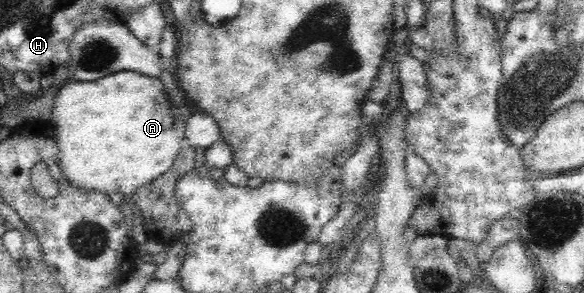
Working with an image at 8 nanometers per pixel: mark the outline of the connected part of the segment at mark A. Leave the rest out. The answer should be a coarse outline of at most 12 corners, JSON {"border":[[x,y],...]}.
{"border":[[159,78],[58,87],[48,119],[73,186],[129,200],[186,123]]}

